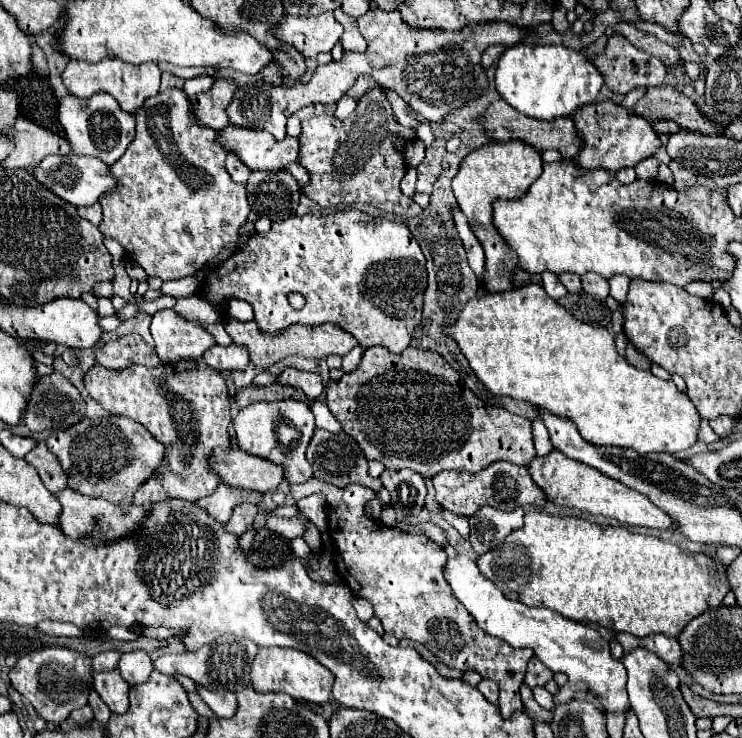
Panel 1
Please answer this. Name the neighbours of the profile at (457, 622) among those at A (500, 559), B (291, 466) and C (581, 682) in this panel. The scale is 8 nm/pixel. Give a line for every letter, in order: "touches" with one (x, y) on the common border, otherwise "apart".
A: apart
B: touches (302, 482)
C: touches (472, 615)

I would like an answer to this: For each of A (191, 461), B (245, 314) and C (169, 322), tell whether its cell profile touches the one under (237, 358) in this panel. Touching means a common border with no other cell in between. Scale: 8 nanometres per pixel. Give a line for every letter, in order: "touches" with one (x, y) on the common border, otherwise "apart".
A: touches (209, 366)
B: apart
C: touches (206, 350)

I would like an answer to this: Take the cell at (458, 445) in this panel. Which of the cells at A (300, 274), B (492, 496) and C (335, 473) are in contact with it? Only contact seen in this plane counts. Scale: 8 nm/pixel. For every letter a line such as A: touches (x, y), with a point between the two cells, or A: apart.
A: touches (388, 348)
B: touches (479, 470)
C: touches (357, 443)

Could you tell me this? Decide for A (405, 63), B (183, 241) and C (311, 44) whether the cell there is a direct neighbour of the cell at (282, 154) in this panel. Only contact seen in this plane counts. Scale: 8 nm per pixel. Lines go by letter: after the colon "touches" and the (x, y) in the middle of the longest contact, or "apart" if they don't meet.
A: touches (260, 130)
B: touches (219, 145)
C: apart

